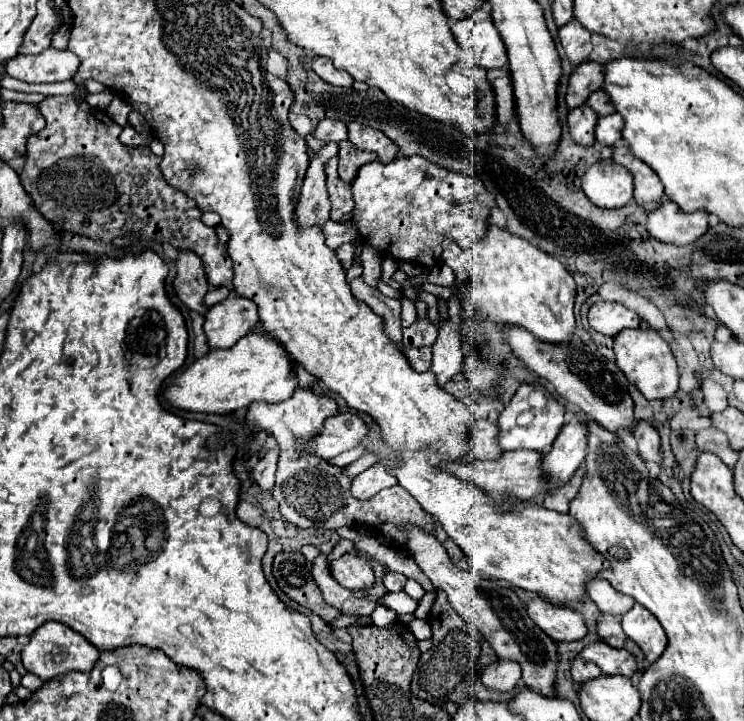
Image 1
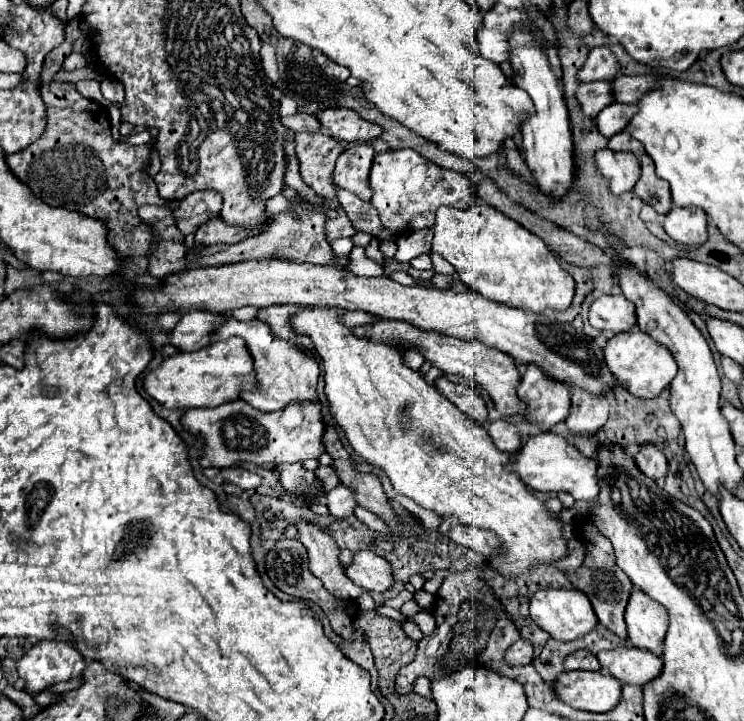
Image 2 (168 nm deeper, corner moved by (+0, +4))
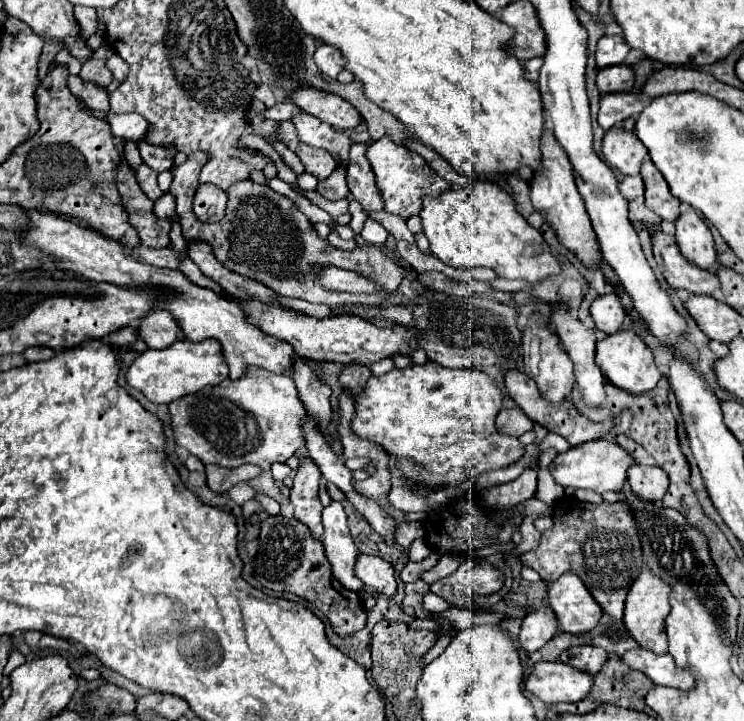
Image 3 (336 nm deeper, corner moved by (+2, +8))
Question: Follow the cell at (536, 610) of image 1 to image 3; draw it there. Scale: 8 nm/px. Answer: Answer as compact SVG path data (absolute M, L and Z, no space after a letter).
M567 572L547 588L547 604L557 618L557 626L569 634L593 630L603 616L601 606L593 600L585 584Z

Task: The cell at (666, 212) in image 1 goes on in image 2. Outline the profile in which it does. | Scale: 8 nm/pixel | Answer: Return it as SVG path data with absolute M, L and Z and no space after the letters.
M671 208L663 228L675 242L685 246L699 248L707 242L707 214L699 208Z

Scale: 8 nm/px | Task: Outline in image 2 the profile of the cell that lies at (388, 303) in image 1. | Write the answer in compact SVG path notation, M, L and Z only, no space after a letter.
M293 204L293 210L297 210L299 220L287 216L287 214L279 214L275 216L275 222L269 226L267 232L255 236L255 238L247 238L243 242L237 244L213 244L213 246L205 246L201 250L189 250L185 256L185 270L193 270L193 268L207 268L207 266L223 266L223 264L237 264L237 262L245 262L245 260L271 260L271 258L279 258L279 260L291 260L291 262L311 262L311 264L331 264L337 266L333 262L333 250L325 238L325 214L319 212L309 212L297 204Z

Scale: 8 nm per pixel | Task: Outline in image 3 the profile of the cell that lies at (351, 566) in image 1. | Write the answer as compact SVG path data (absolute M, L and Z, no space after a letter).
M359 554L355 562L355 576L371 590L393 596L397 590L395 582L395 572L389 562L385 562L379 556L369 556L369 554Z

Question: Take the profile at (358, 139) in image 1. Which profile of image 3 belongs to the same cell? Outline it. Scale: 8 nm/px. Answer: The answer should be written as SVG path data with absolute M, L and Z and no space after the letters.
M301 88L291 94L291 100L303 112L319 118L335 130L349 130L361 124L361 116L357 114L357 110L337 94L321 92L315 88Z

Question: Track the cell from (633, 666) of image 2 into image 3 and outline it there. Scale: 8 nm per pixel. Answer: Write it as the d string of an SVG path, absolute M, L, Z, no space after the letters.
M633 648L633 650L627 650L621 660L627 666L631 666L633 670L643 672L645 676L649 676L655 684L675 686L675 688L683 688L683 690L693 688L693 676L687 670L677 672L671 654L657 656L657 654L649 652L649 650Z

